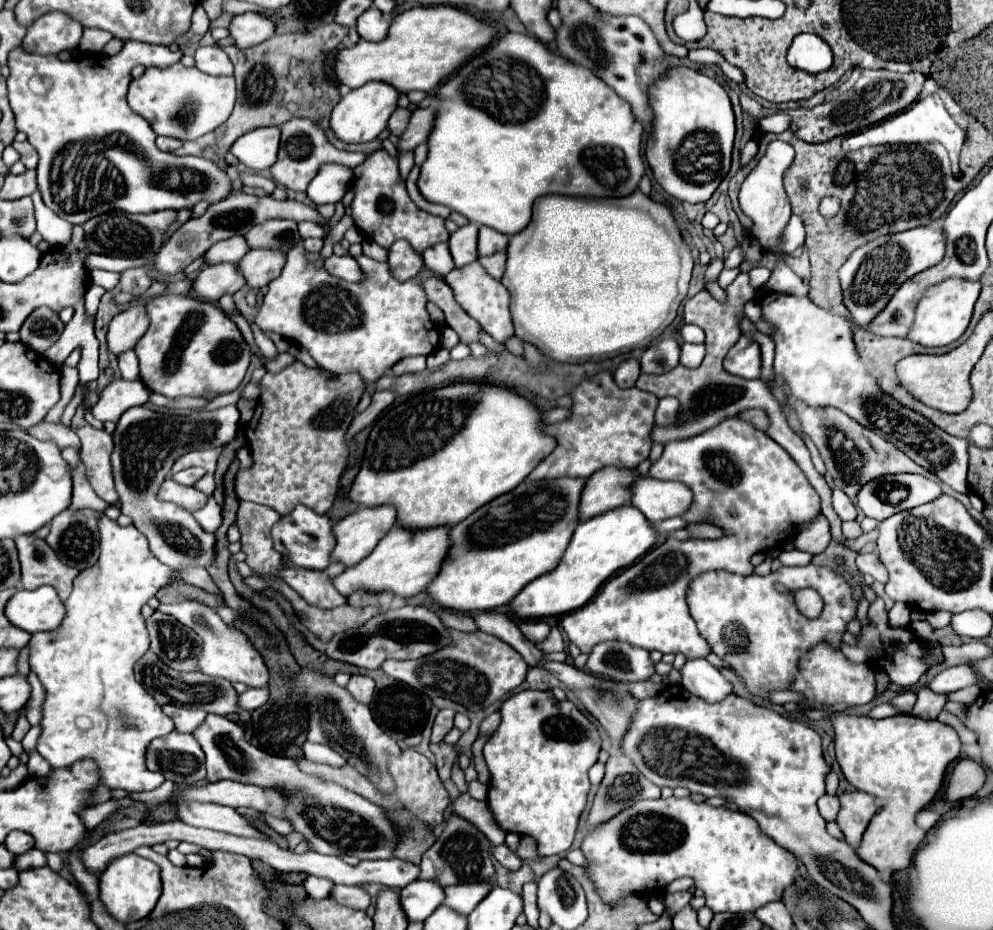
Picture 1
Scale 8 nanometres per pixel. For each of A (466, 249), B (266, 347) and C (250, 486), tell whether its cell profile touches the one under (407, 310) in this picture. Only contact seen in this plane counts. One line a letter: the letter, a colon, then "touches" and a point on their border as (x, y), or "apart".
A: apart
B: touches (258, 326)
C: touches (344, 372)

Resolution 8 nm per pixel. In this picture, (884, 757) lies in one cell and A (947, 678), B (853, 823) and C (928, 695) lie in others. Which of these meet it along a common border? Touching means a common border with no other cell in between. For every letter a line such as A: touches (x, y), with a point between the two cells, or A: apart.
A: apart
B: touches (867, 826)
C: touches (922, 718)

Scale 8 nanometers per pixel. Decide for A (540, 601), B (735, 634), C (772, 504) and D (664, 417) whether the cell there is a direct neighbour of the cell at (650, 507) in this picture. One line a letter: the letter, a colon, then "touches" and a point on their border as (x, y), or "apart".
A: touches (642, 513)
B: apart
C: touches (679, 482)
D: apart

